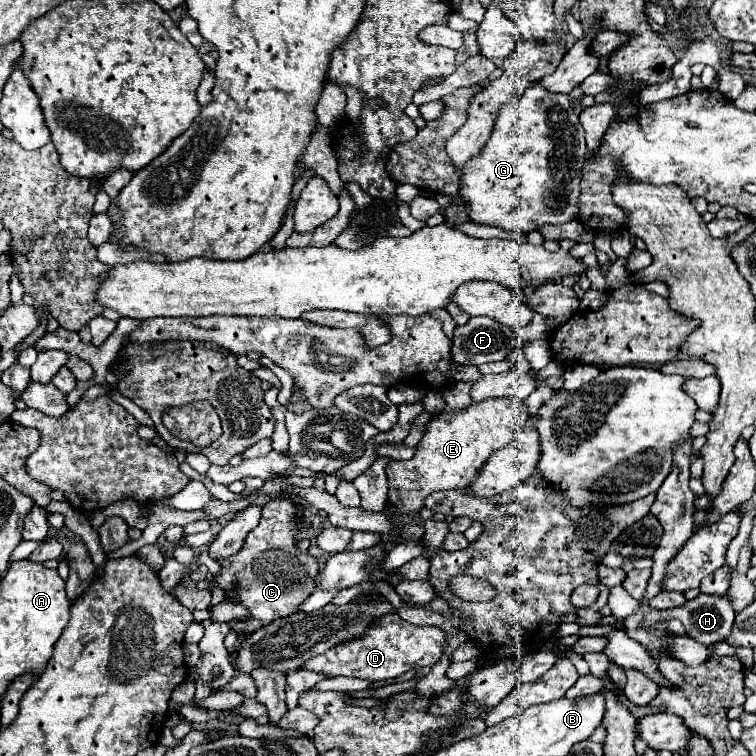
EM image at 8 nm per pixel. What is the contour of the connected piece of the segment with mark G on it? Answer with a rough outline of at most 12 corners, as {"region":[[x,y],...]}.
{"region":[[531,85],[461,171],[469,219],[523,235],[577,213],[585,131]]}

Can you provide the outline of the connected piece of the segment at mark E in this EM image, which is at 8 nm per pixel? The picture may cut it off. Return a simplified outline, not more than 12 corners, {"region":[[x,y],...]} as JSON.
{"region":[[525,401],[435,417],[409,461],[389,461],[385,511],[419,513],[465,489],[525,427]]}

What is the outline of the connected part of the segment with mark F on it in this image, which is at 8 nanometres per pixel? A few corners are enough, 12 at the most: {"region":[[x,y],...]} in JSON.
{"region":[[489,317],[455,327],[457,363],[503,361],[523,341]]}

